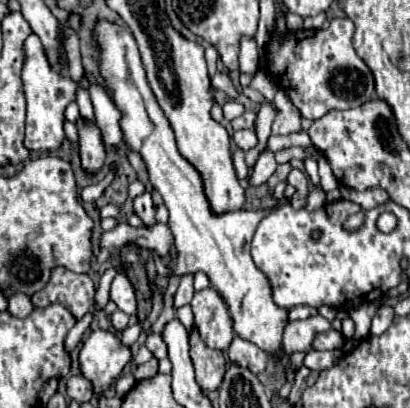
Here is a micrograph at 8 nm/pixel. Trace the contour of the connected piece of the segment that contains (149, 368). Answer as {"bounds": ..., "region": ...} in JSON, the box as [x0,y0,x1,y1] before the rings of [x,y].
{"bounds":[135,359,157,381],"region":[[[151,359],[149,363],[139,365],[135,369],[135,381],[143,381],[143,379],[149,379],[149,377],[155,377],[155,375],[157,375],[157,359]]]}

